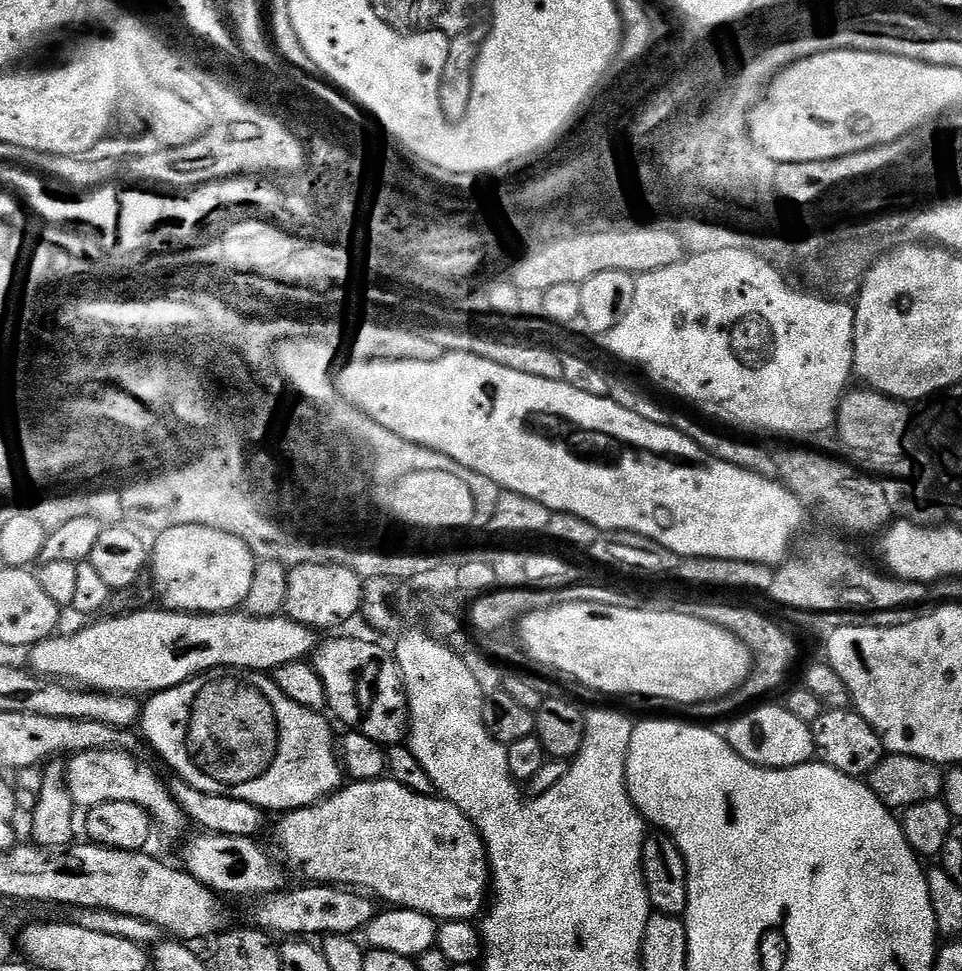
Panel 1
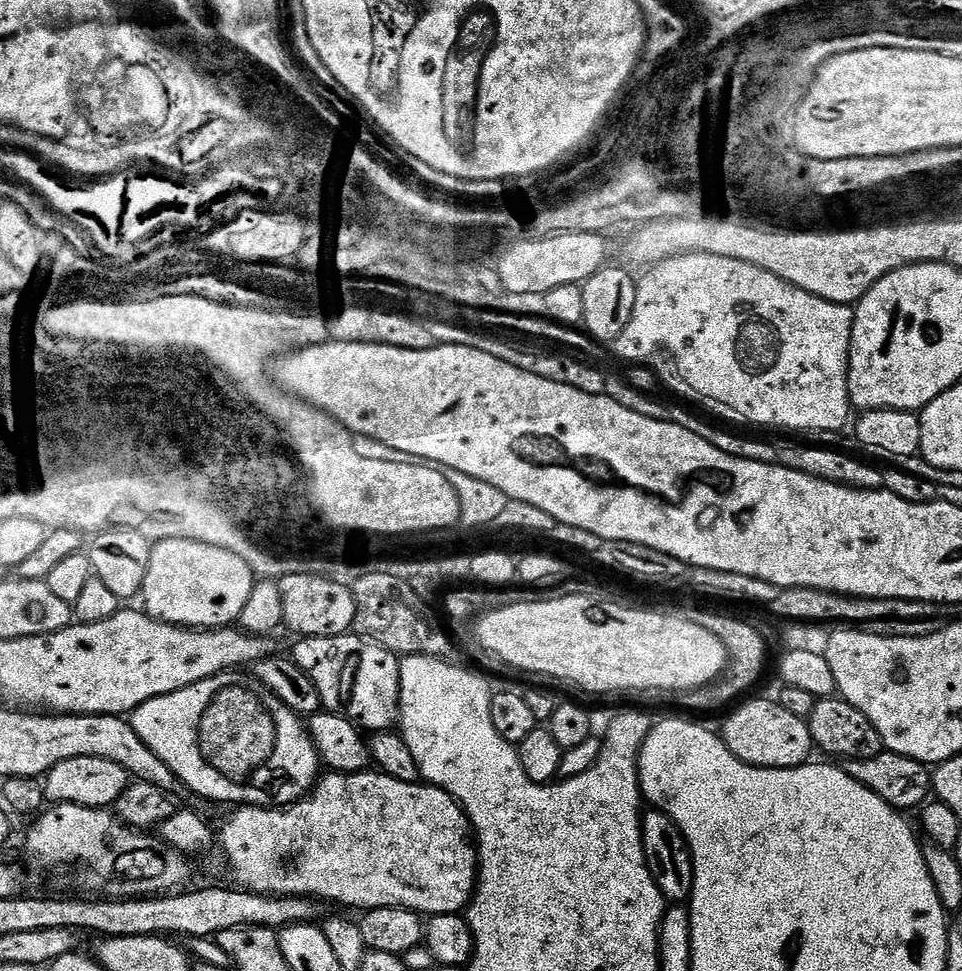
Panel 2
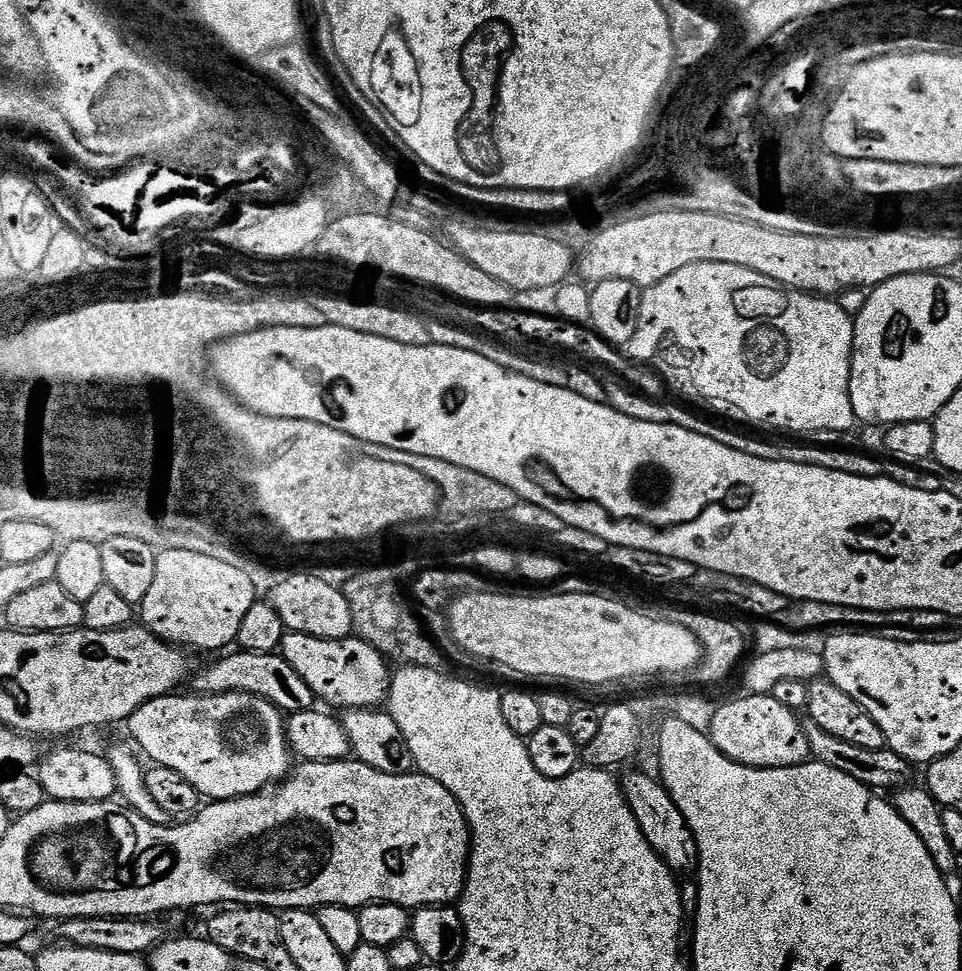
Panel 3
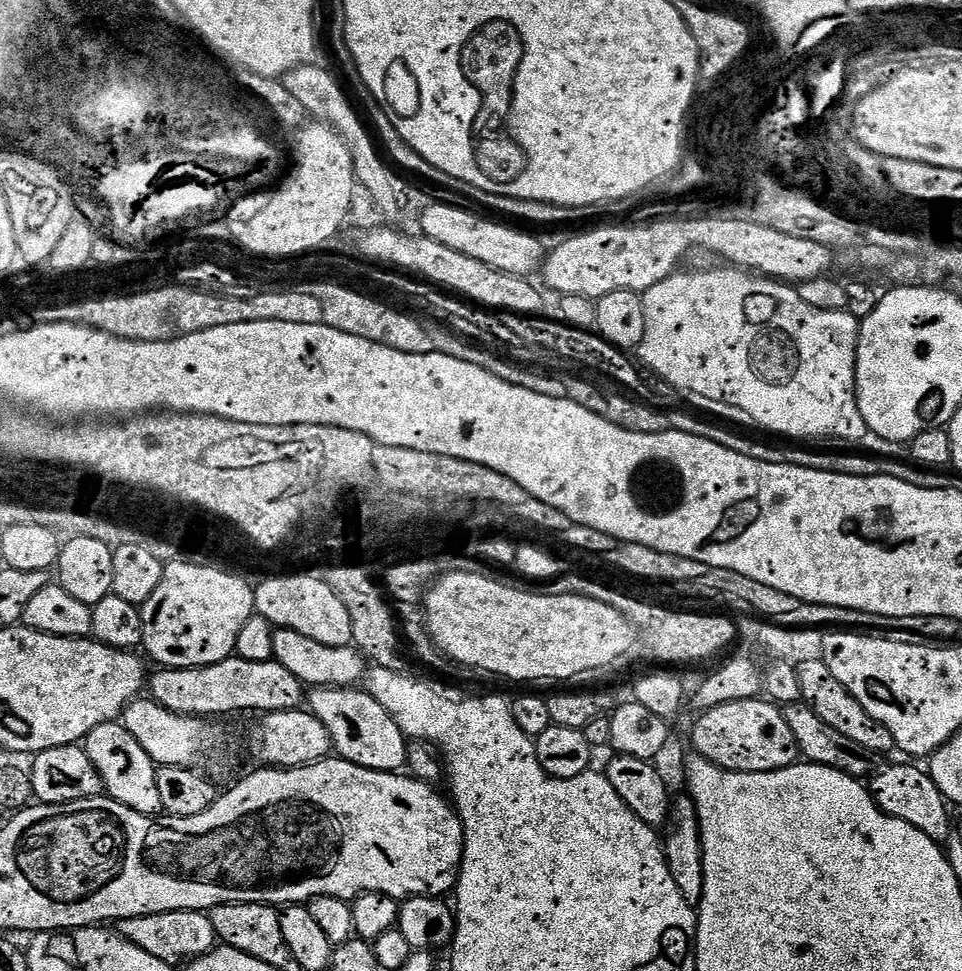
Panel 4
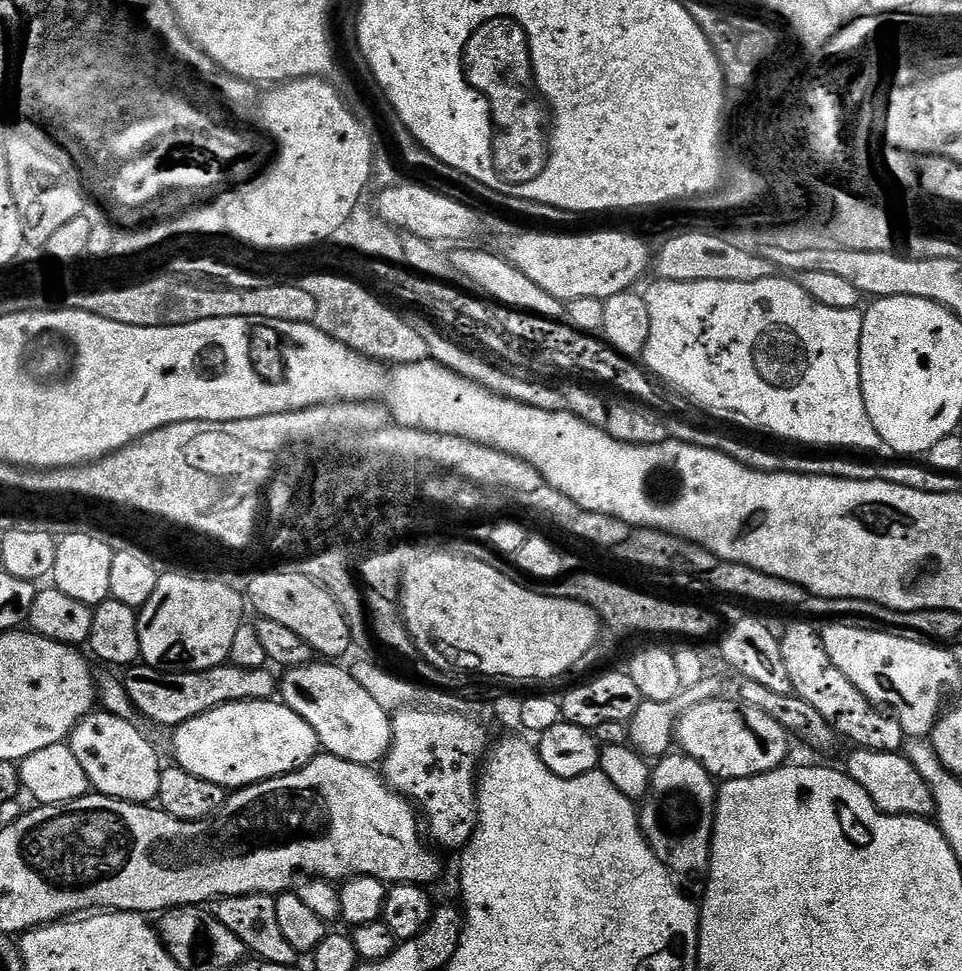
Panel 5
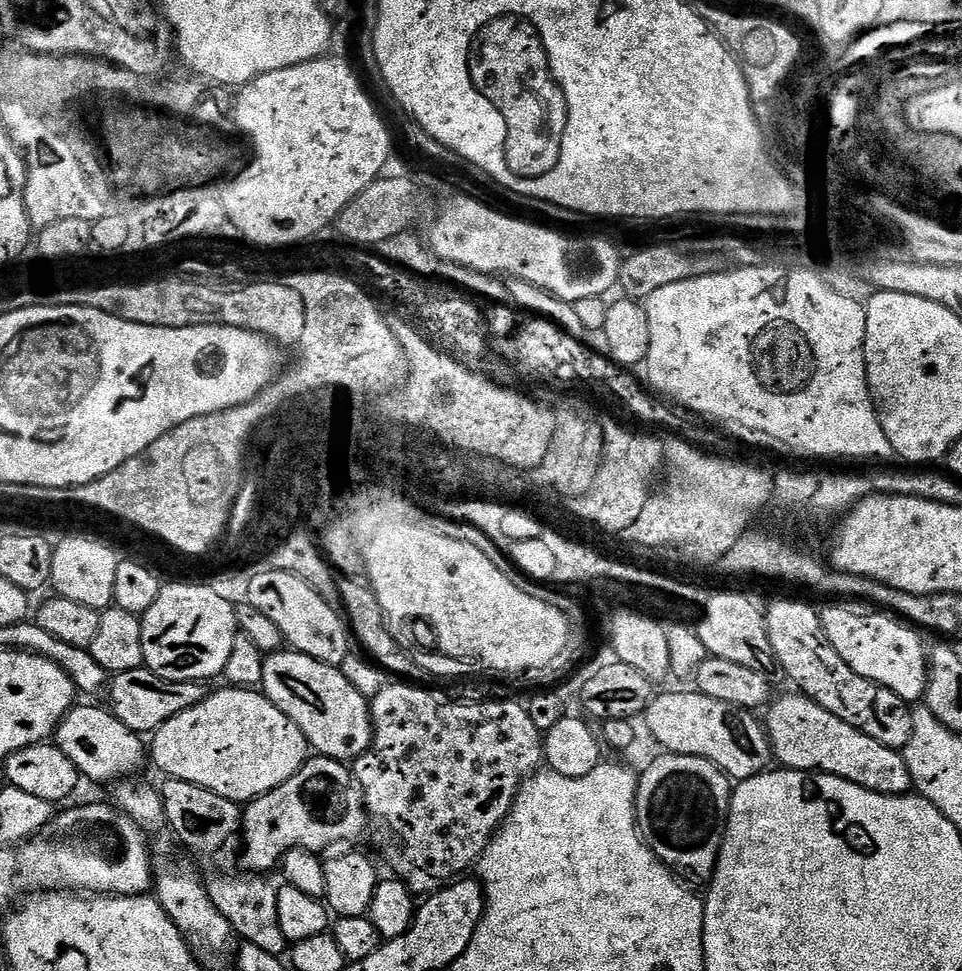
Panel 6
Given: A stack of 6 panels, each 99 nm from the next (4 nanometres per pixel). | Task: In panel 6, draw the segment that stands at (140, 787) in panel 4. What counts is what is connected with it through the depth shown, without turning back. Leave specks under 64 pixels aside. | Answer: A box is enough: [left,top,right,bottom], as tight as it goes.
[54,703,146,784]

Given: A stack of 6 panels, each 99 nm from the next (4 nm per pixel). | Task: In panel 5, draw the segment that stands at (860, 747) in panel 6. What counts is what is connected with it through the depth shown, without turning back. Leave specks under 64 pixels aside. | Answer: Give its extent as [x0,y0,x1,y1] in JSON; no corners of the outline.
[846,748,935,817]

